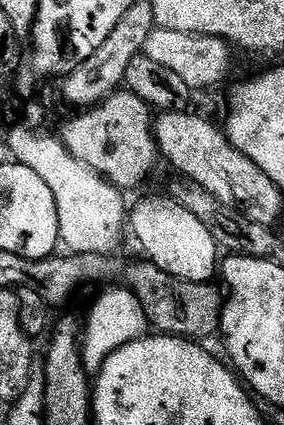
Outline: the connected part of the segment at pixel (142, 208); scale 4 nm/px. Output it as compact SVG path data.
M148 198L130 210L130 234L136 237L136 242L148 253L147 261L158 270L163 270L172 278L181 282L211 283L212 277L218 274L218 247L214 236L184 206L175 201L167 202L164 198Z

